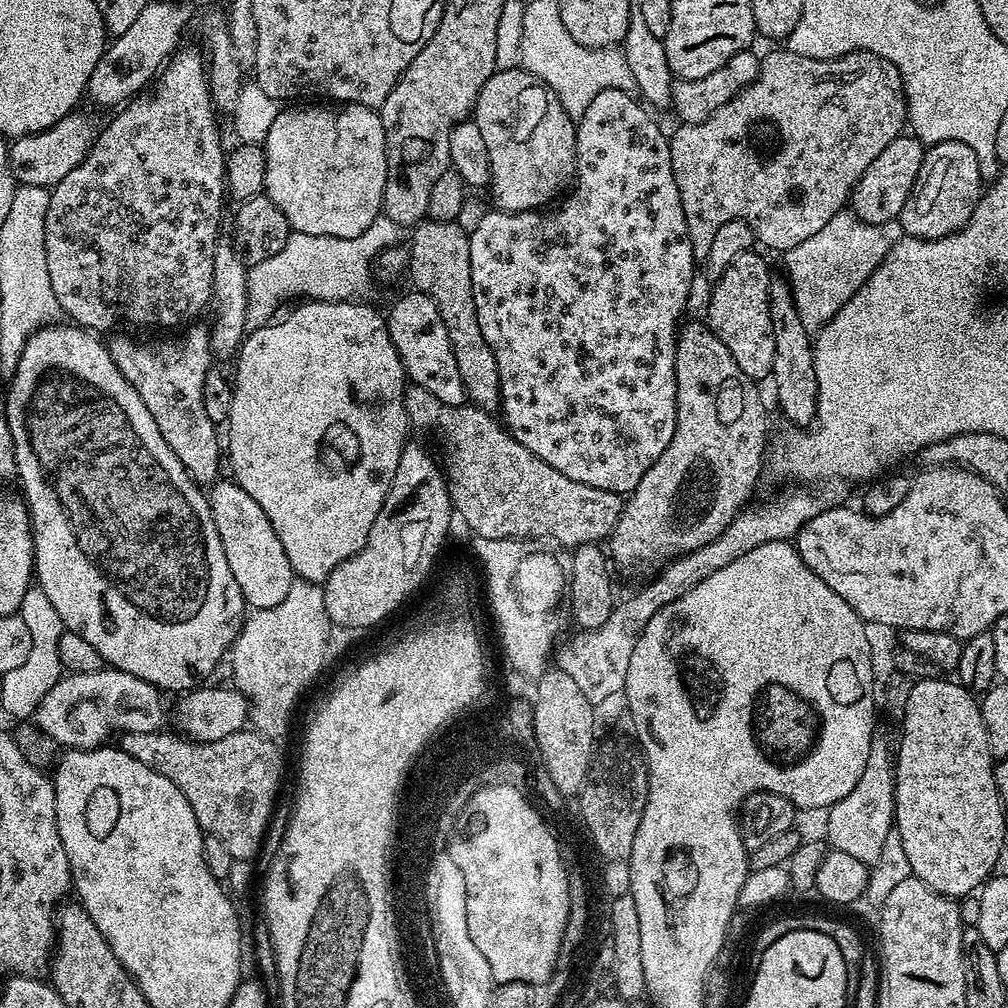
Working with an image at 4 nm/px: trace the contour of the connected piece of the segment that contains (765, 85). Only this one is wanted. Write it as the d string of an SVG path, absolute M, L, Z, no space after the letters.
M787 50L781 52L763 53L758 78L750 82L726 106L718 106L706 122L697 124L679 125L680 129L676 133L671 133L668 145L670 146L670 162L672 163L672 173L674 182L678 182L678 194L682 198L682 214L686 214L687 236L690 238L692 252L697 261L702 262L710 254L710 246L714 246L714 234L718 234L718 229L731 220L741 220L750 226L753 237L760 240L768 248L773 248L777 254L789 252L798 242L806 242L806 238L811 238L813 234L818 234L834 214L845 211L849 203L854 186L858 178L872 165L874 158L894 142L896 136L905 131L907 121L907 104L904 101L904 83L898 74L898 70L890 62L886 62L878 54L873 52L851 52L839 60L819 60L818 58L806 58L802 54L794 54Z

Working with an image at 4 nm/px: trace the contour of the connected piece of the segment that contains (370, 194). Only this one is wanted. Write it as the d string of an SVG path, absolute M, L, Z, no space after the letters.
M341 103L339 106L324 106L328 108L296 108L300 106L288 106L285 110L277 111L274 118L274 126L266 134L264 143L264 157L266 158L266 182L263 195L268 196L282 214L286 214L286 222L292 232L302 234L318 234L330 238L358 238L370 222L374 222L376 216L381 215L384 206L384 191L386 190L386 174L388 173L388 155L386 154L386 134L382 130L379 111L375 108L367 108L361 104Z

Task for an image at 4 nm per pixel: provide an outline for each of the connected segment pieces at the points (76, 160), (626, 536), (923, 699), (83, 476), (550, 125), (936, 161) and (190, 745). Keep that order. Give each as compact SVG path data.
M77 110L46 130L15 137L10 144L12 173L21 185L51 190L58 182L62 182L62 178L66 178L66 174L70 174L70 170L74 170L87 158L97 135L95 118L87 116L83 110Z
M690 320L676 334L676 425L674 426L674 438L670 438L670 446L666 446L666 450L662 450L662 454L656 459L654 466L650 466L650 470L646 470L646 474L642 474L642 482L638 482L636 489L625 499L624 509L610 537L610 545L612 544L610 560L613 565L621 564L624 568L648 568L651 564L664 566L679 556L685 556L688 552L694 552L710 542L714 542L714 538L718 538L724 533L731 526L733 520L745 511L746 505L749 503L747 500L751 498L752 491L755 490L756 483L760 480L760 467L764 464L764 447L768 444L768 412L764 409L764 400L760 397L759 390L756 389L759 388L757 381L742 374L738 362L734 362L733 356L730 355L730 350L726 350L726 346L722 346L722 342L712 333L707 323L700 321L699 324L696 320Z
M937 678L935 680L915 681L908 689L906 706L902 717L904 725L900 728L900 749L894 752L895 781L896 781L896 819L894 827L902 836L902 847L907 861L910 862L912 875L917 876L930 890L943 896L963 898L971 896L997 871L996 863L1000 860L1000 851L1004 848L1004 816L1006 810L1000 804L1000 795L996 785L996 770L994 757L990 750L990 742L986 738L986 722L980 713L977 697L952 678Z
M57 322L33 333L20 352L17 370L10 376L12 385L8 388L8 401L2 405L2 411L14 440L15 479L20 480L19 491L32 519L32 541L36 551L34 576L38 587L58 610L63 627L86 638L86 642L98 650L105 665L134 674L134 678L142 678L142 682L150 682L165 693L187 693L203 681L200 680L203 676L210 675L219 666L223 656L225 659L246 612L244 596L231 574L205 489L192 479L182 462L178 462L174 450L166 446L166 438L162 438L150 410L146 410L146 402L142 402L142 398L138 398L138 390L122 378L122 370L118 370L114 358L110 358L108 345L99 335L68 322Z
M521 67L493 72L478 94L474 119L486 142L490 193L496 203L493 205L499 211L535 212L543 209L573 183L576 120L566 114L554 90L547 88L534 74Z
M958 141L931 145L925 151L922 170L918 170L910 198L906 198L906 206L902 206L898 217L903 235L937 240L962 230L970 222L981 195L982 179L974 150Z
M241 730L226 738L218 738L218 742L198 742L175 731L168 731L126 732L119 737L118 747L130 754L130 758L142 762L142 766L150 766L150 770L162 774L162 778L170 778L170 782L182 790L186 802L190 802L190 810L194 810L194 818L200 823L201 832L219 838L226 850L230 850L233 860L255 861L264 844L264 835L272 820L272 807L280 792L280 779L284 776L281 745L255 730Z

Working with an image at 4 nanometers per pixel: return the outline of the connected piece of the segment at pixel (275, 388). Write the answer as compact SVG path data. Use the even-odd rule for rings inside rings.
M305 299L297 303L300 304L297 308L290 309L288 313L285 311L275 322L269 322L249 331L234 360L234 365L236 364L236 376L234 375L232 385L234 407L230 409L230 418L226 425L226 431L228 431L228 436L226 432L226 456L233 463L234 480L266 512L271 526L274 526L275 534L282 542L295 575L313 582L327 580L339 564L346 562L346 558L358 554L358 550L366 546L370 526L374 526L374 518L378 518L378 510L382 510L394 474L398 470L398 458L402 458L404 445L410 440L408 436L410 425L404 409L406 387L404 363L402 358L398 358L398 350L394 350L394 342L390 342L385 313L364 303L368 302L354 300L326 302Z

